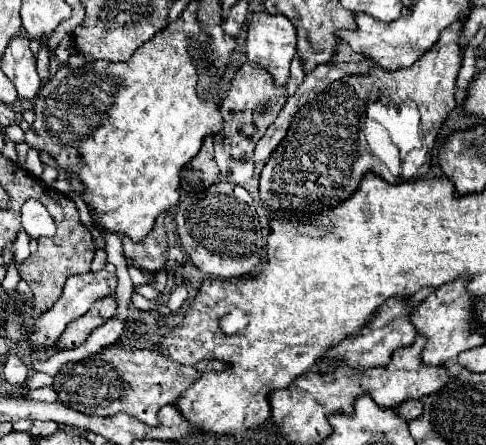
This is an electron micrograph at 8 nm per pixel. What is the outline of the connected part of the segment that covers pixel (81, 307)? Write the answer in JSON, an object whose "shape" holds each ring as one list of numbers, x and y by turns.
{"shape":[[102,269,102,271,98,271,98,273,90,271,90,273,84,273,84,275,72,275,72,277,66,281,64,293,62,293,62,297,56,301,56,305,36,321,36,327,32,329,30,339,32,339,36,345,42,345,42,347,48,347,48,345,54,347,54,345,58,343,58,337,64,333,64,329,66,329,66,325,68,325,70,321,74,321,74,319,80,317,84,311,88,311,94,301,104,299,104,297,114,297,114,293,116,293,116,283,118,283,116,275,114,275,114,273,108,273,106,269]]}

